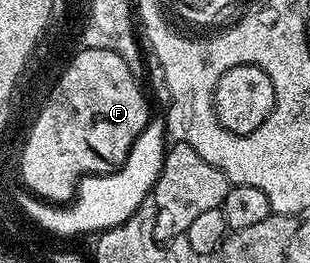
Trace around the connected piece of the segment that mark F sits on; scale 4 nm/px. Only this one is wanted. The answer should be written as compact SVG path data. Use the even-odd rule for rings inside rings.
M113 50L76 51L71 57L69 67L66 79L63 79L63 84L59 84L50 107L47 107L35 128L24 161L27 180L55 202L70 201L83 177L102 176L105 172L117 171L149 119L147 100L139 89L140 81L131 73L129 66L125 66L125 61L113 54Z

